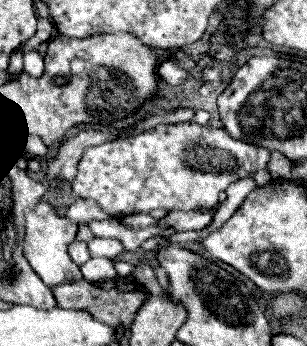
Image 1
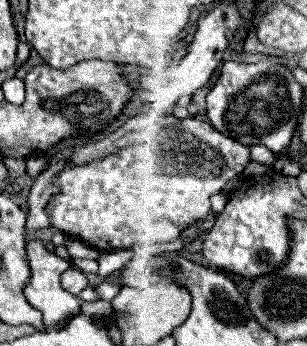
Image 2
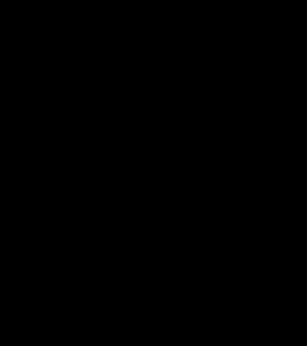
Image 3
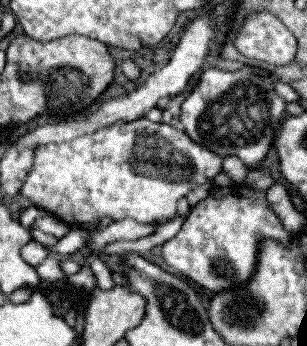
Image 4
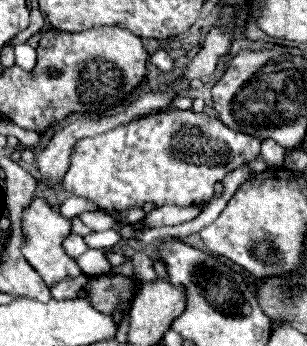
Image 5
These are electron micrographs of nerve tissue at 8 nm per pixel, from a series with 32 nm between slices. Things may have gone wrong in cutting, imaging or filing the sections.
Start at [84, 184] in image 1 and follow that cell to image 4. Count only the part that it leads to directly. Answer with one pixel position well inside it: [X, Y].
[137, 171]

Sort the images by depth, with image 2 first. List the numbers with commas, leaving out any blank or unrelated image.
2, 4, 5, 1

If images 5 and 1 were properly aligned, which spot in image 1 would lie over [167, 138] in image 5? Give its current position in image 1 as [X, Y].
[173, 147]

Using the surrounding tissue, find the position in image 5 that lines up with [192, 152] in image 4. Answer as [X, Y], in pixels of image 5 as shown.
[227, 136]

